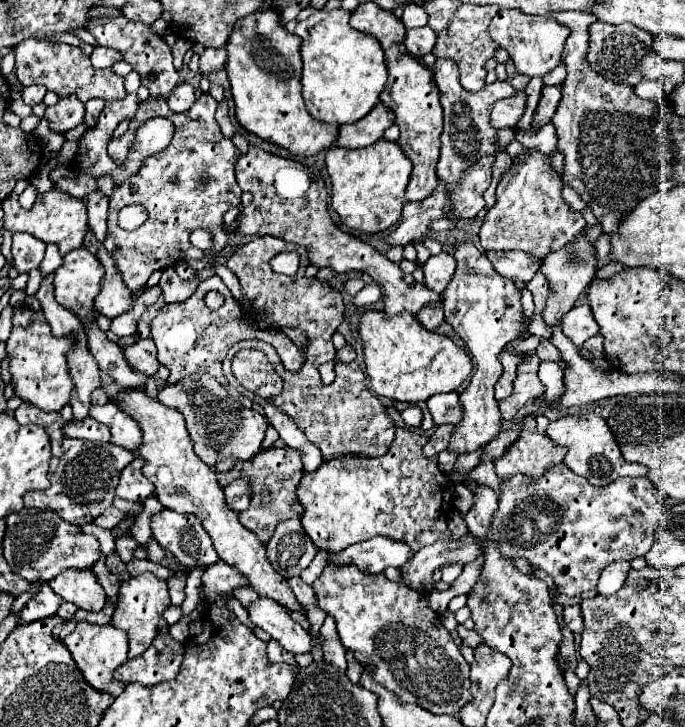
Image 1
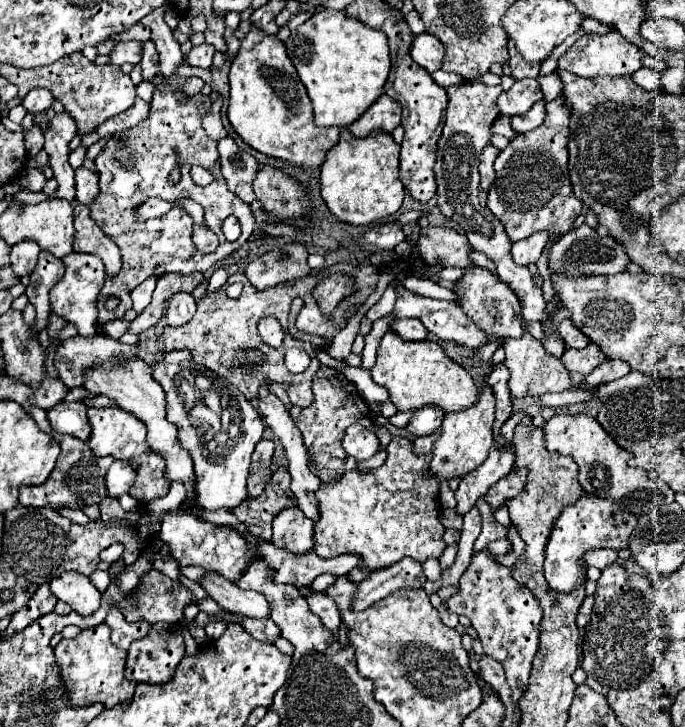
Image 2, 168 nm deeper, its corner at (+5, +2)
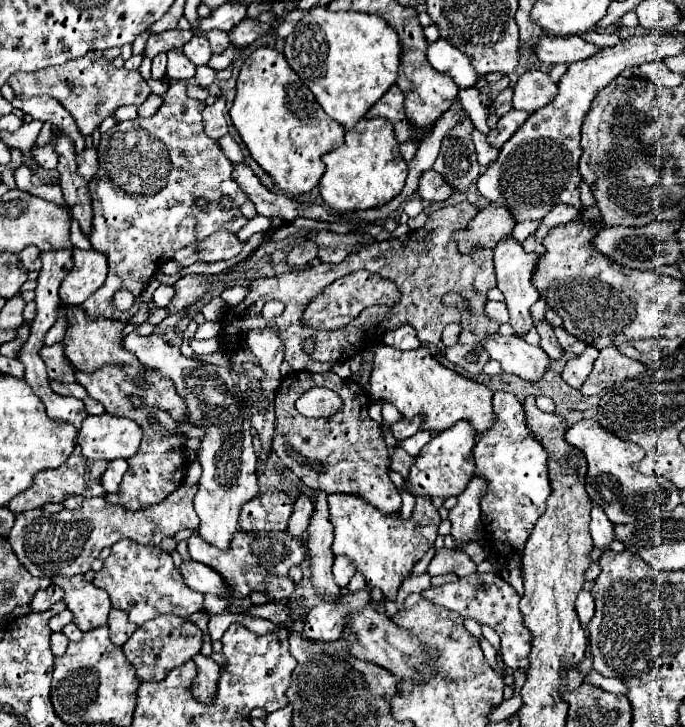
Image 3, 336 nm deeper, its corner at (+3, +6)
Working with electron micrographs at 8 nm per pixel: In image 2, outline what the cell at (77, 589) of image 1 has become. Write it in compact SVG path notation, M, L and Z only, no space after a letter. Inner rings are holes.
M69 571L65 575L59 575L57 579L51 579L49 585L57 599L65 601L73 611L83 617L95 613L101 605L101 593L95 589L89 577L81 573Z

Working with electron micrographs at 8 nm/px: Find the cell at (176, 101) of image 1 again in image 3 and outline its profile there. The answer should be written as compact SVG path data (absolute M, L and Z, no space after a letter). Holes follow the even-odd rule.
M203 65L203 67L197 67L197 73L195 73L195 83L201 85L201 87L209 87L211 83L215 81L215 69Z

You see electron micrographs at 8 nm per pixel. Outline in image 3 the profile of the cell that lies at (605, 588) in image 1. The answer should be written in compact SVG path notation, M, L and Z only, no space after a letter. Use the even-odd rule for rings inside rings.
M593 505L591 509L591 537L593 537L593 545L601 549L609 549L609 543L615 539L613 523L607 519L605 511L599 505Z

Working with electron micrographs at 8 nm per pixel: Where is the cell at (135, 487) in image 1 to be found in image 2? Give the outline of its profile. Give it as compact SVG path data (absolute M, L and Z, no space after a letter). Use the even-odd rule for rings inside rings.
M115 461L115 463L109 467L109 479L107 479L107 475L105 475L109 497L119 497L119 495L123 495L123 493L129 493L129 489L131 489L133 483L135 483L135 477L137 477L137 473L133 471L131 463Z

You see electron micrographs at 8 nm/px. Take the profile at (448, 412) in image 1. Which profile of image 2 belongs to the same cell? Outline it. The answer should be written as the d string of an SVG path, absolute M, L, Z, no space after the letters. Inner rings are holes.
M421 407L407 423L407 431L419 437L431 435L441 427L441 421L443 421L443 411L439 407Z

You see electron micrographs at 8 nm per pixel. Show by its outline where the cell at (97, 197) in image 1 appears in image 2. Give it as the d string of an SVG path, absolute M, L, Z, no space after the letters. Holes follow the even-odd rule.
M81 167L75 171L75 187L77 187L77 201L91 207L95 203L97 191L99 191L99 179L97 173Z

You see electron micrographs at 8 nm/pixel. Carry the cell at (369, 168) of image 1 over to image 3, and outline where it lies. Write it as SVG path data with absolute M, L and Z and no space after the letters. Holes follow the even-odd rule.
M383 117L361 119L357 127L345 133L345 143L339 149L323 155L323 163L327 171L321 177L319 191L323 201L339 213L385 205L403 191L407 179L407 163L401 157L393 125Z

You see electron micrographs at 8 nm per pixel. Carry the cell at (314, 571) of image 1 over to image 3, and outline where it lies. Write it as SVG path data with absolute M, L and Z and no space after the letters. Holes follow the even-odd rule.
M335 557L333 575L335 575L335 583L339 587L347 587L349 581L351 581L351 577L355 575L355 565L347 557Z

